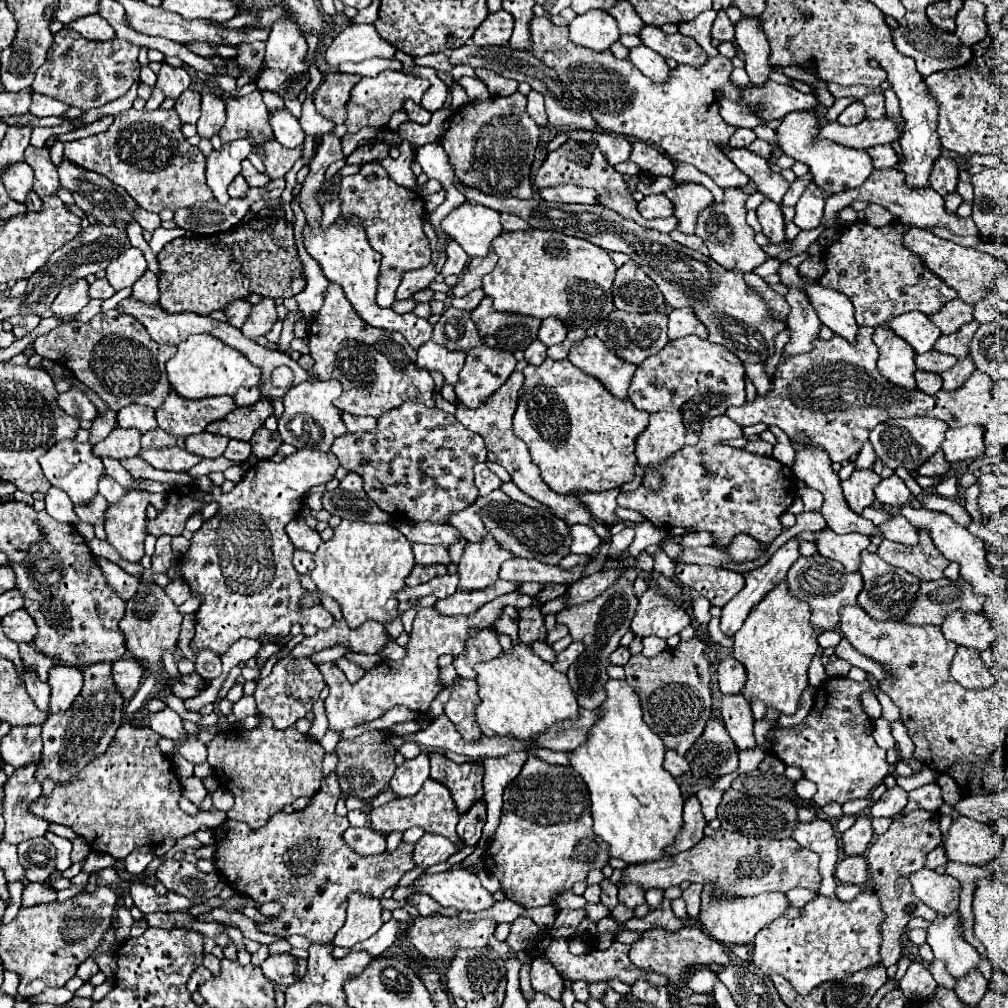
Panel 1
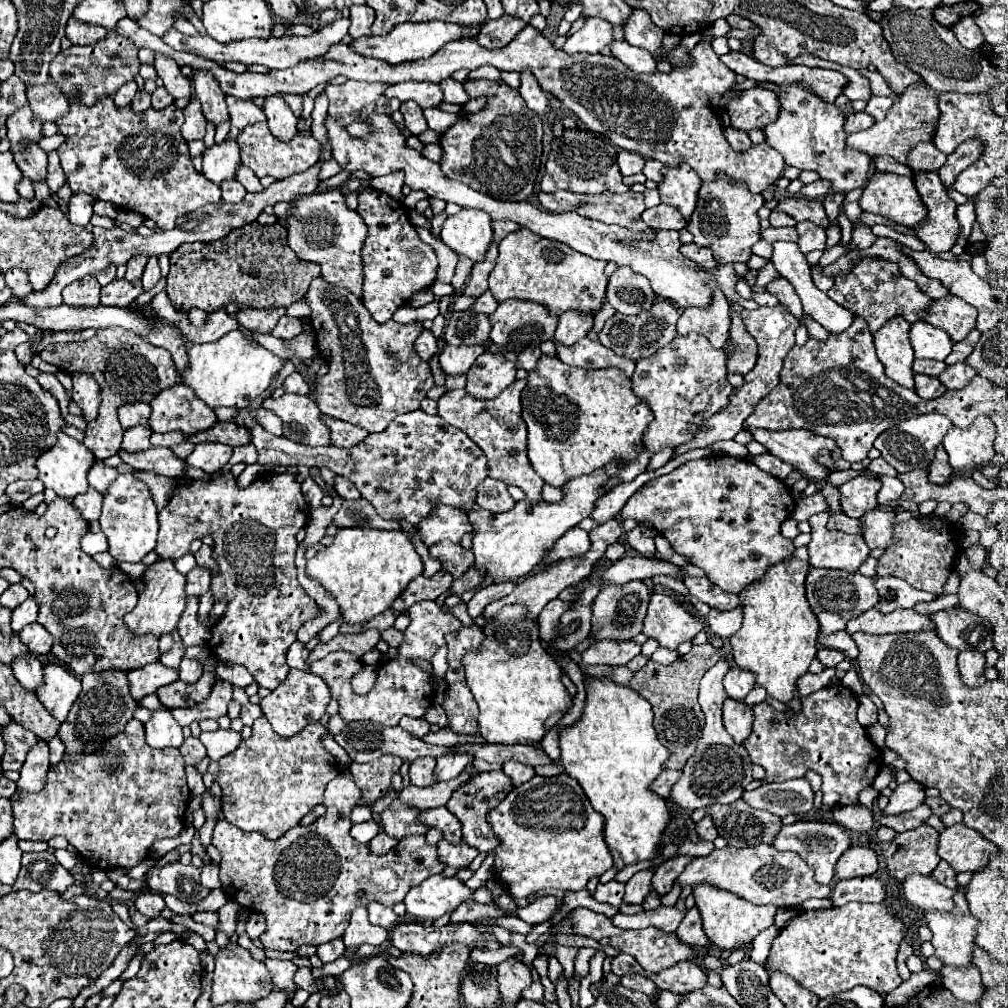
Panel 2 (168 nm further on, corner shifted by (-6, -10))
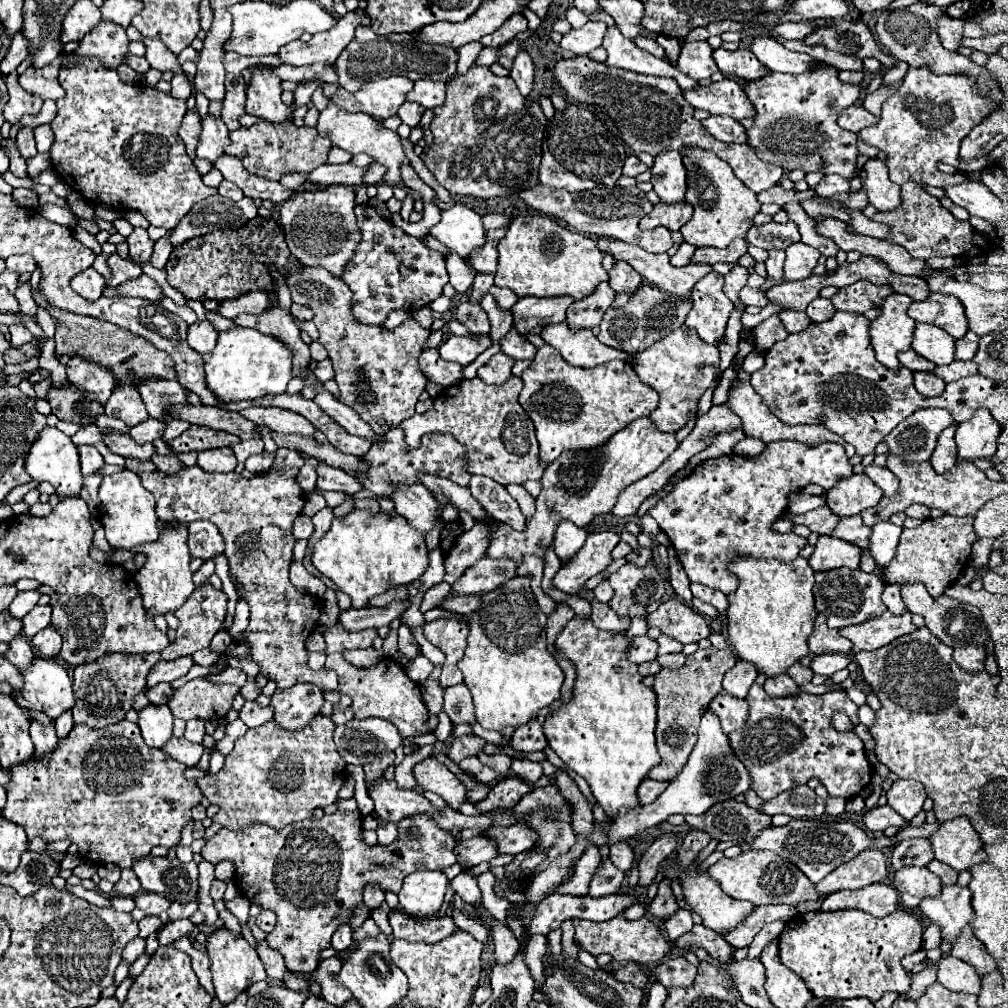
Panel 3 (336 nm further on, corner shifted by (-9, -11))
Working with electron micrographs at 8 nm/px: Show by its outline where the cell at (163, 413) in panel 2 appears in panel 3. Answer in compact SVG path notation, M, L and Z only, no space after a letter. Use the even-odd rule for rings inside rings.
M148 378L136 384L150 418L166 420L166 410L174 404L186 404L186 388L180 386L178 380L162 380Z

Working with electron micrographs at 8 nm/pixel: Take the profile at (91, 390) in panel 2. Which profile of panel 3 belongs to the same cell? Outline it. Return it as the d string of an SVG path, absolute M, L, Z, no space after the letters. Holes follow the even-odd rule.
M72 356L66 364L68 380L76 386L82 386L84 390L96 394L100 404L106 404L108 396L112 394L112 388L116 386L116 374L110 372L104 366L98 366L82 356Z

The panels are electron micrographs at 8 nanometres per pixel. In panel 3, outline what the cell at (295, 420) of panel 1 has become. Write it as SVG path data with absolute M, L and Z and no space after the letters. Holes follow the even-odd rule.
M246 408L240 412L240 416L254 422L256 426L268 426L270 430L282 434L312 436L316 430L304 416L280 408Z

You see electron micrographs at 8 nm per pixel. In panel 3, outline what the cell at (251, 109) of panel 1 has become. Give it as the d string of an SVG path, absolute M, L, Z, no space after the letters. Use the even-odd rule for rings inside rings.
M226 74L226 96L222 102L222 120L228 130L240 128L238 116L244 114L244 100L246 100L246 82L242 74Z

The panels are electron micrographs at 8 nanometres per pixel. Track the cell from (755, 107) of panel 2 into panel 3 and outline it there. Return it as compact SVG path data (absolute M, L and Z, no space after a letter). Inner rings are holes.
M728 78L712 82L710 86L698 86L696 90L684 90L682 94L692 108L702 108L710 114L726 114L734 120L754 118L756 114L742 86Z

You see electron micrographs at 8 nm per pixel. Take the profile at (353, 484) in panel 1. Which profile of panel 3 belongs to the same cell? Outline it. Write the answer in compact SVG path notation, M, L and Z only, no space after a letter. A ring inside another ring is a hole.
M318 464L318 482L316 486L320 490L332 490L332 492L344 492L344 494L356 494L362 490L362 484L356 476L344 472L344 470L336 470L336 468L328 468L324 464Z

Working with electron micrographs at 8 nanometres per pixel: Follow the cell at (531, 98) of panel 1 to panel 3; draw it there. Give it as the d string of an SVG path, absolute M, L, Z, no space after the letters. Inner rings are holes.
M520 52L520 56L516 56L512 70L510 70L510 76L516 82L518 90L524 96L528 96L532 90L532 82L534 82L534 64L532 64L528 52Z

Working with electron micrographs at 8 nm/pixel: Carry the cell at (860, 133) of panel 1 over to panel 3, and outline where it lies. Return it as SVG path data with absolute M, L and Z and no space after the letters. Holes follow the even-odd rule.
M908 68L902 86L882 104L882 116L876 126L864 128L858 136L870 144L876 146L878 150L886 152L886 168L892 172L892 182L902 186L904 182L920 182L928 186L940 187L958 185L968 180L966 172L982 172L984 168L990 166L990 156L980 156L972 158L968 162L962 162L958 158L960 142L962 138L976 126L980 124L988 114L992 114L994 108L988 108L988 96L984 92L976 92L976 80L972 76L960 76L960 74L932 74L930 68ZM938 164L950 164L956 170L964 173L947 174L938 170Z

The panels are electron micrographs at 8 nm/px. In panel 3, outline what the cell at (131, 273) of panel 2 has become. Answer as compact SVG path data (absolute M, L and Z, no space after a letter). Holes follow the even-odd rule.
M134 228L134 232L126 238L126 242L130 246L130 256L136 264L150 260L154 242L148 238L148 232L144 228Z

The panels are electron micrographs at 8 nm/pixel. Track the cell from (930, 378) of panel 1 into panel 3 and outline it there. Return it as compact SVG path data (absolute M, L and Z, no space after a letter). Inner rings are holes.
M916 372L914 386L922 396L940 396L944 392L946 384L938 376L934 376L932 372Z

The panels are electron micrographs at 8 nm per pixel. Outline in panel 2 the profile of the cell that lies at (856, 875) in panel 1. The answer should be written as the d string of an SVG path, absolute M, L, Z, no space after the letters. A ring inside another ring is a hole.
M873 875L857 877L857 879L841 879L835 883L831 901L835 907L841 907L849 901L865 901L865 903L881 903L885 899L885 889L881 881Z

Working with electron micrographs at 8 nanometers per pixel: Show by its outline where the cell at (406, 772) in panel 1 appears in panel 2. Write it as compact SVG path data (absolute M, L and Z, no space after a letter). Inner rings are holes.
M455 753L455 755L445 755L445 757L437 759L433 777L435 777L437 783L441 783L441 781L451 781L451 779L455 779L461 771L465 771L471 761L473 761L471 755L459 755L459 753Z

